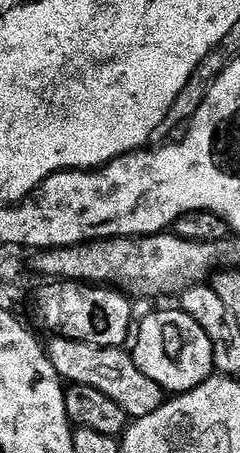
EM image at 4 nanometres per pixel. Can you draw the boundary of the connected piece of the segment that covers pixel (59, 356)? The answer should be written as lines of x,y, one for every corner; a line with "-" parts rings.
62,336
50,339
50,341
50,344
47,344
47,355
51,366
55,366
57,375
61,377
62,381
91,386
95,390
99,390
99,394
107,394
107,398
111,398
111,402
119,402
119,406
123,406
123,410
133,420
143,418
147,414
155,414
155,410
159,410
165,405
167,399
165,389
159,387
155,382
151,382
151,378
147,378
147,374
143,374
143,370
139,370
139,366
135,366
133,357
128,351
121,348
92,348
90,344
80,344

